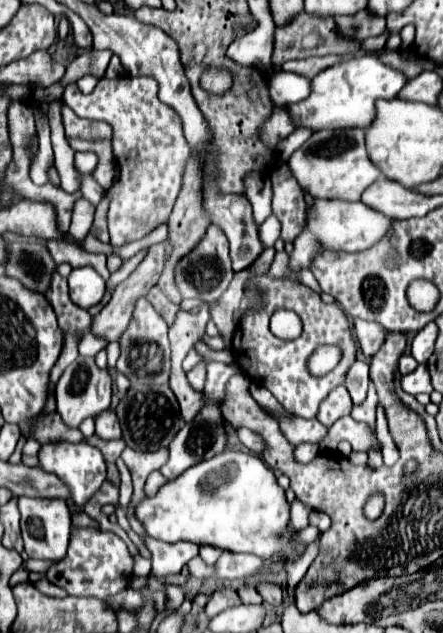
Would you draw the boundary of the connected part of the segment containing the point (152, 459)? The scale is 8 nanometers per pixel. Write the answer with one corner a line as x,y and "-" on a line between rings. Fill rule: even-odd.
125,447
121,459
125,461
125,465
129,467
131,477
133,477
133,487
135,487
135,493
133,493
133,499
131,499
133,507
141,499
145,499
143,485
145,485
147,475
155,469
161,469
167,463
167,457
169,457
167,447
161,447
161,451
155,451
155,453
149,453
149,451
141,453
141,451
133,451
133,449

